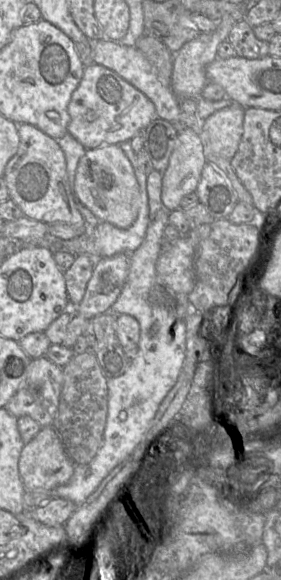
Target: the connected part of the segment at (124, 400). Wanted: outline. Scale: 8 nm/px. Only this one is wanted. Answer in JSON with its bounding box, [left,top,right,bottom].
[54,208,186,506]

